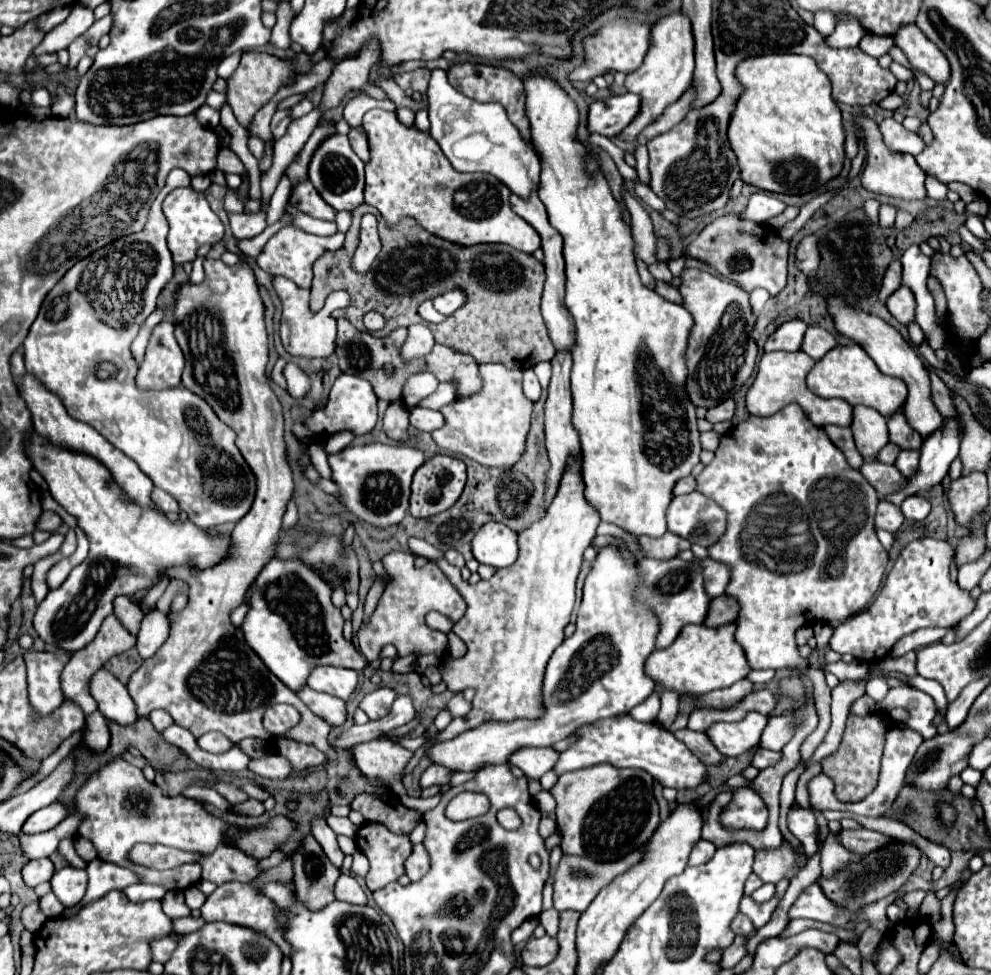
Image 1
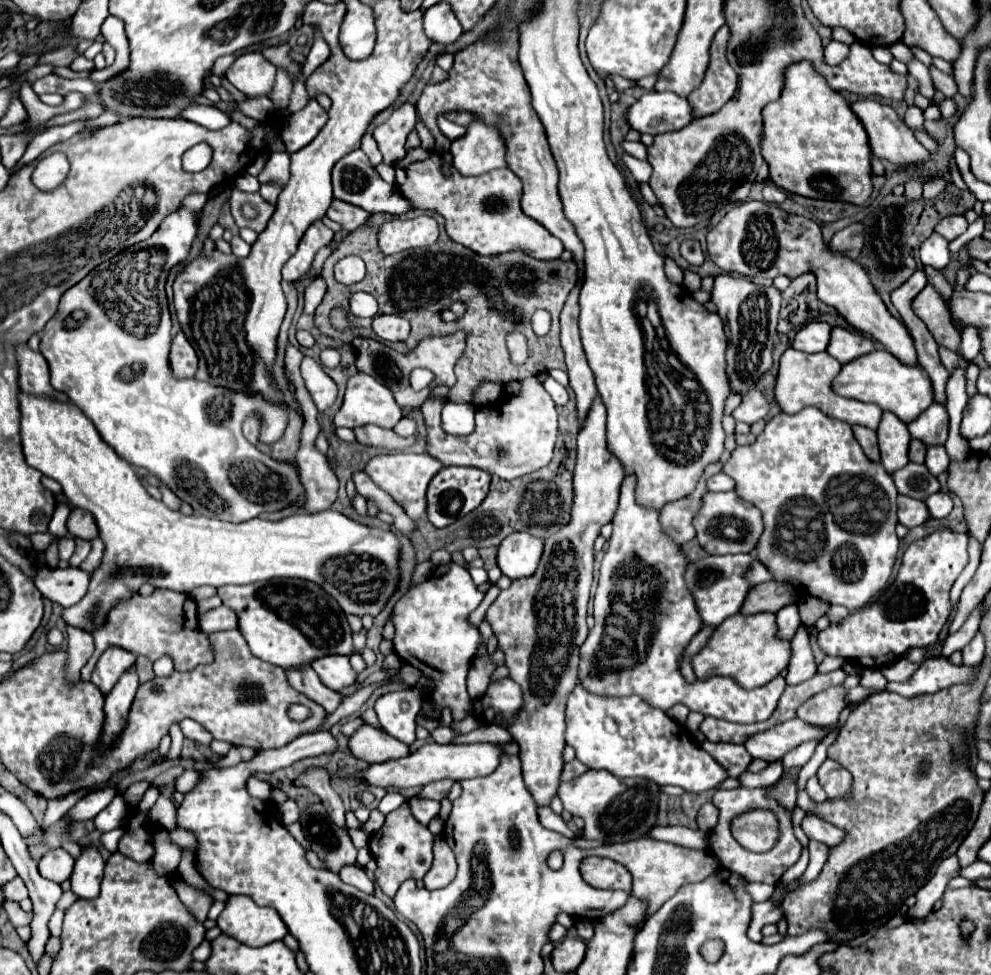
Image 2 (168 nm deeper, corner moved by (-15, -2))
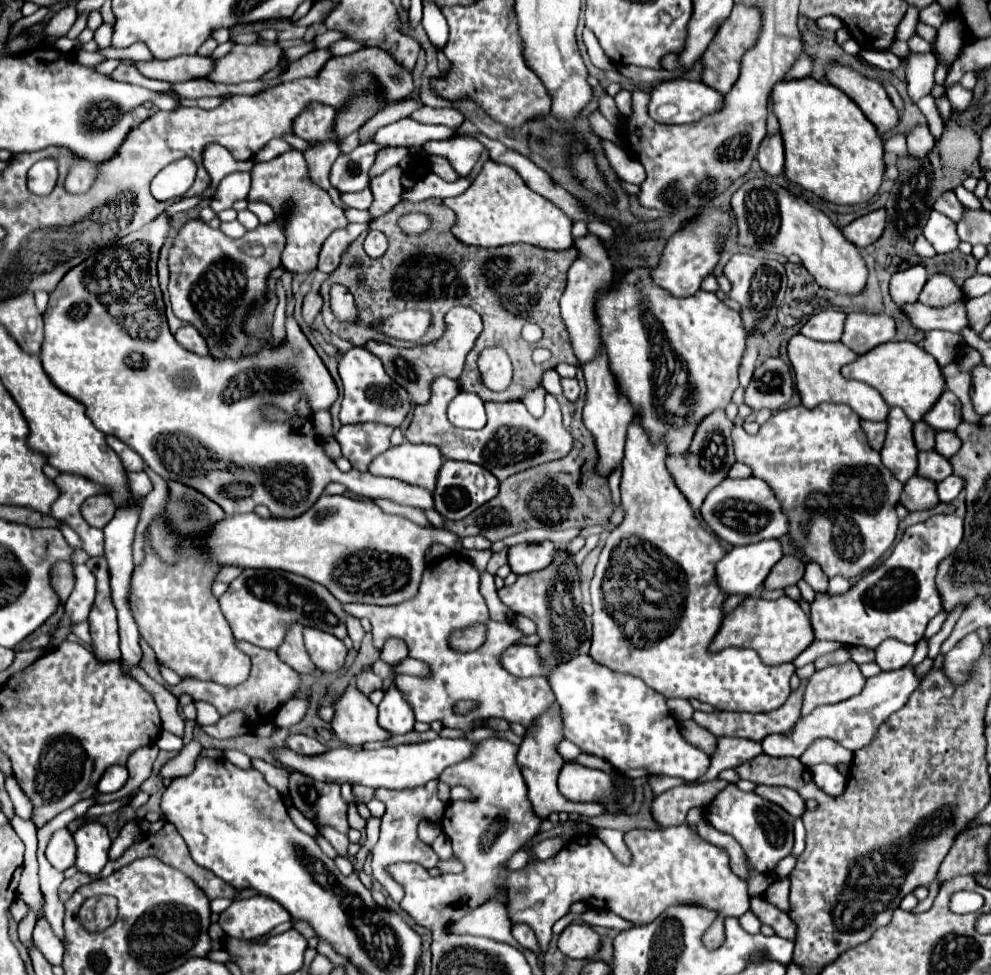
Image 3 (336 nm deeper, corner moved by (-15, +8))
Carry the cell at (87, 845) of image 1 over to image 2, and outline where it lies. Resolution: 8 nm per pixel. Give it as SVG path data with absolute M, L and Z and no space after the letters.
M123 827L103 833L100 838L102 847L107 849L110 853L115 852L118 848L118 842L124 833L125 828Z

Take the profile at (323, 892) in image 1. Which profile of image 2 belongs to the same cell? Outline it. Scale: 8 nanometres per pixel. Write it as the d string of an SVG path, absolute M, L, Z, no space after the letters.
M321 802L309 804L303 810L299 822L303 826L305 838L311 844L311 850L317 852L329 870L339 872L341 866L355 864L357 848L353 846L345 828L335 828L335 824L331 824L331 818L327 816L327 810Z

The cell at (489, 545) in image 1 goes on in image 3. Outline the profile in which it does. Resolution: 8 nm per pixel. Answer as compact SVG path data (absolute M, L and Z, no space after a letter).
M545 540L539 544L515 544L507 550L507 564L515 574L529 574L535 570L543 570L543 566L551 564L555 556L555 544Z

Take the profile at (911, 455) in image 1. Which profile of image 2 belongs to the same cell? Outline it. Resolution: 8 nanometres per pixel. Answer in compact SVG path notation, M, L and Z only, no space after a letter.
M929 446L927 448L927 458L925 458L925 466L931 470L931 474L939 476L941 472L947 470L949 466L949 454L945 450L945 446Z

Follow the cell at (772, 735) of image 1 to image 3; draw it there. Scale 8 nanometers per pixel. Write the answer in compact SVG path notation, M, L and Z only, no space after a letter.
M855 662L817 670L805 690L801 714L809 714L819 704L837 704L863 690L863 674Z

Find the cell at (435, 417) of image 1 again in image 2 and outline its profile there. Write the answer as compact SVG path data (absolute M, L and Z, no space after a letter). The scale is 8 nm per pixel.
M447 402L443 408L443 430L451 436L467 436L475 430L475 408L469 404Z

